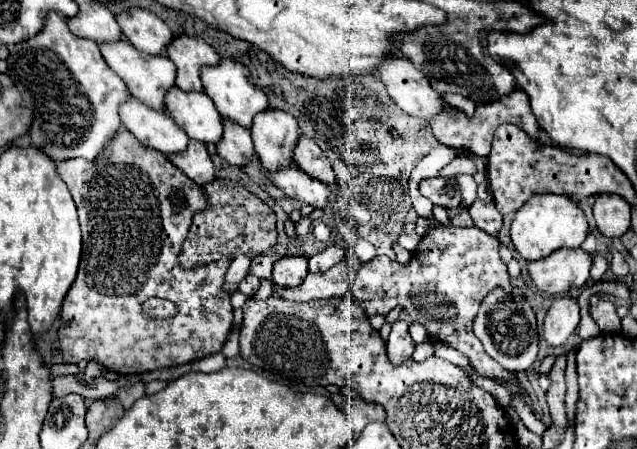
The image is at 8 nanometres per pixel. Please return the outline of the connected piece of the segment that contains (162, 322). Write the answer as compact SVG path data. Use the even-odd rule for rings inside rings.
M127 129L111 137L111 143L107 143L97 161L83 161L81 157L59 161L57 173L75 199L83 231L79 271L61 307L59 343L63 361L99 361L119 375L133 375L177 367L219 353L233 325L233 307L229 295L223 291L223 277L231 261L223 257L195 271L183 269L177 261L193 213L205 209L203 189L171 165L163 153L139 143ZM149 297L173 301L179 309L177 315L171 319L143 317L143 303Z

